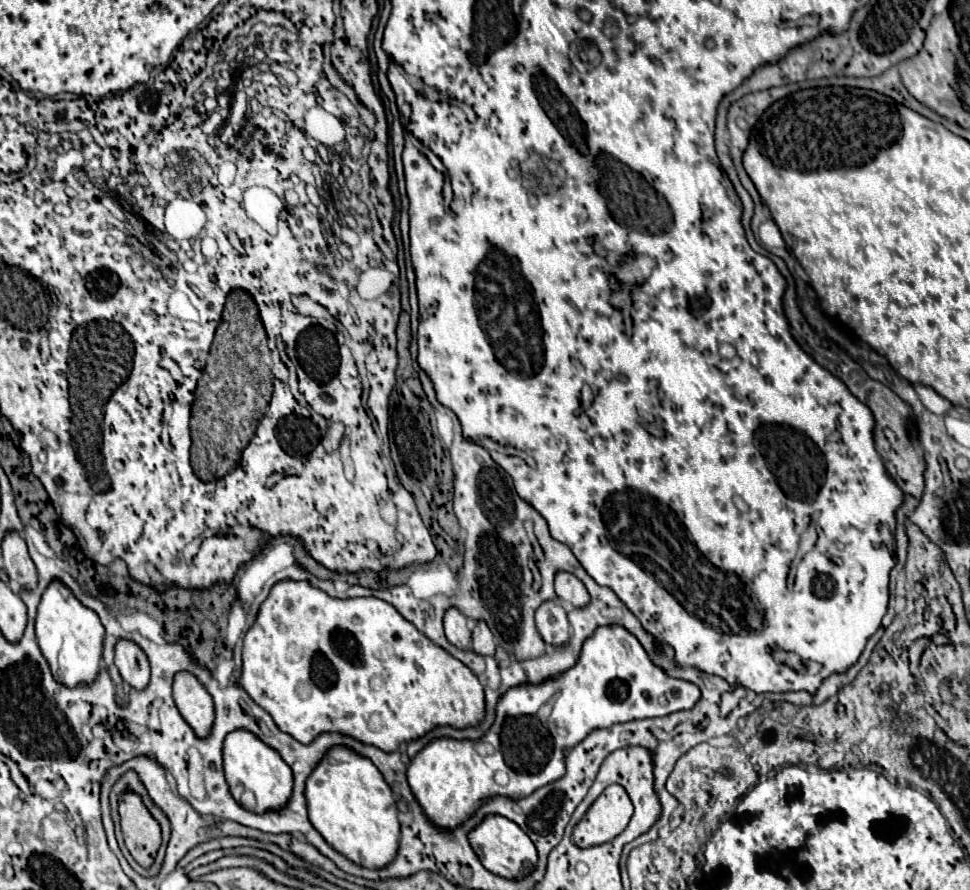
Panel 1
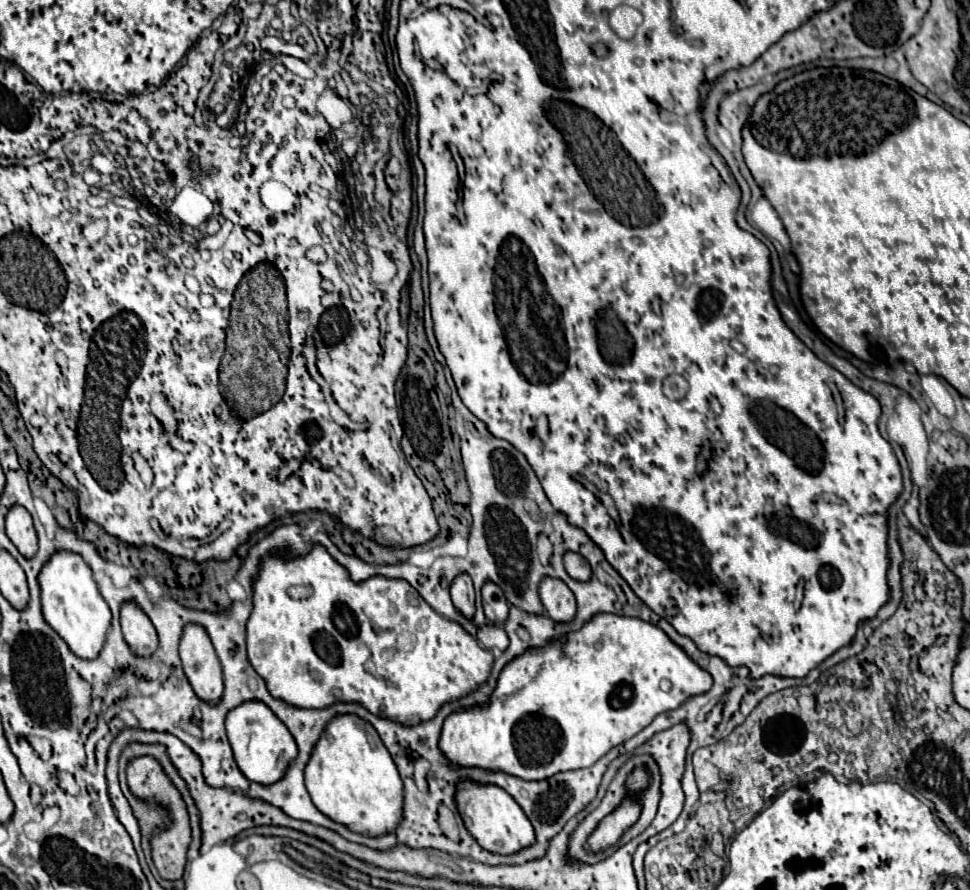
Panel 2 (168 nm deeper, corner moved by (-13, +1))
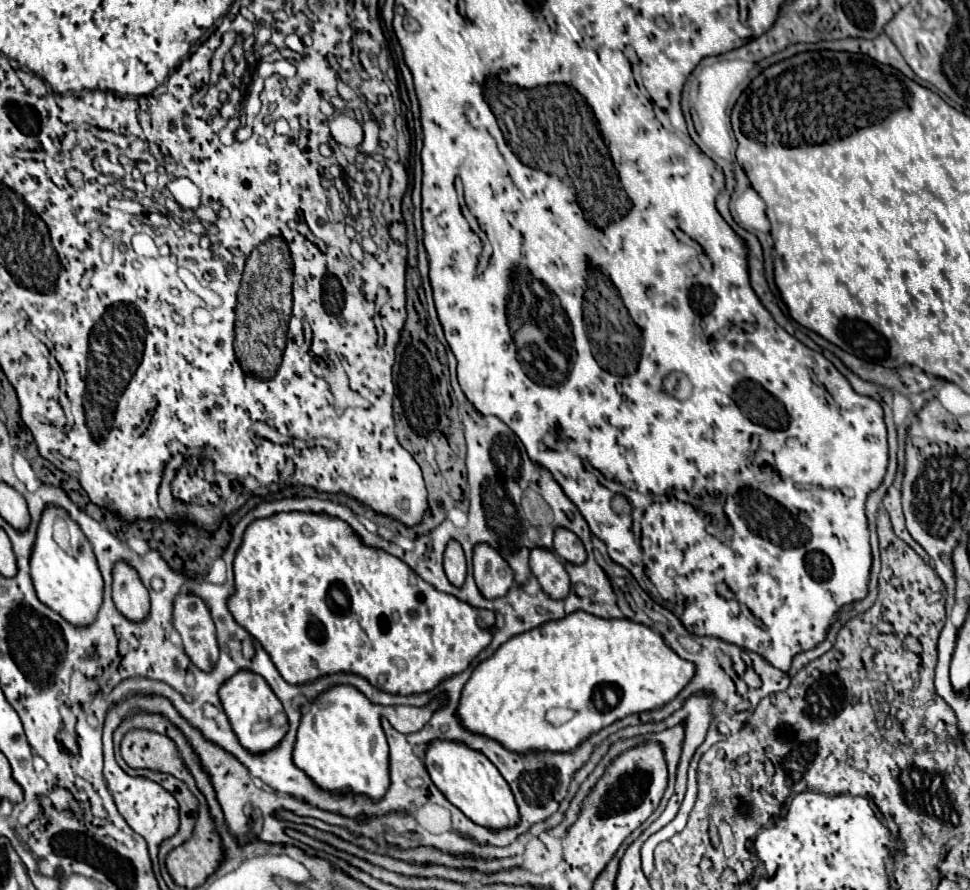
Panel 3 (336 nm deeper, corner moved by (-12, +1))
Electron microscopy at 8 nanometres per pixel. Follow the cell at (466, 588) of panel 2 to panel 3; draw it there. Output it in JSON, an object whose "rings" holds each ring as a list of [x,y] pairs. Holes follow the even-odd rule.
{"rings":[[[450,541],[448,549],[444,553],[444,571],[448,581],[454,587],[462,587],[464,579],[466,579],[466,559],[464,559],[464,551],[460,547],[460,543]]]}

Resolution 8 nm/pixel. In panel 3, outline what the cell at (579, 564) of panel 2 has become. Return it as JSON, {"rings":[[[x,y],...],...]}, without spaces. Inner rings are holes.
{"rings":[[[556,529],[554,533],[554,553],[574,565],[582,565],[586,561],[586,551],[582,547],[582,541],[566,529]]]}

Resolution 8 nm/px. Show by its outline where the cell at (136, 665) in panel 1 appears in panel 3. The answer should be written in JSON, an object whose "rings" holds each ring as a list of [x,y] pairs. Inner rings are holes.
{"rings":[[[118,563],[114,567],[114,585],[112,585],[112,599],[116,609],[134,623],[140,623],[148,617],[150,611],[150,597],[142,581],[138,579],[136,571],[126,563]]]}

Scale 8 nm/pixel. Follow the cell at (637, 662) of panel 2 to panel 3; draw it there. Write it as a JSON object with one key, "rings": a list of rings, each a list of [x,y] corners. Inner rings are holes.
{"rings":[[[574,611],[570,613],[568,617],[564,619],[558,619],[558,621],[550,621],[550,623],[544,623],[542,627],[536,627],[532,631],[526,631],[526,633],[520,633],[516,637],[512,637],[510,641],[506,641],[490,659],[482,661],[472,677],[468,679],[468,683],[464,685],[464,691],[460,695],[460,703],[458,703],[458,709],[456,709],[456,717],[458,721],[462,723],[462,727],[474,735],[482,735],[482,737],[488,737],[492,741],[498,741],[504,749],[516,753],[516,755],[528,755],[528,753],[544,753],[544,751],[550,751],[550,753],[572,753],[574,749],[578,749],[586,739],[590,739],[594,733],[606,729],[608,725],[612,725],[614,721],[618,719],[624,719],[628,715],[634,715],[634,713],[642,713],[642,711],[656,711],[660,707],[664,707],[666,703],[674,701],[676,695],[694,679],[696,675],[696,667],[694,663],[682,659],[680,655],[676,655],[668,645],[666,641],[662,639],[662,635],[654,629],[650,629],[648,625],[642,625],[642,623],[636,623],[636,621],[630,621],[630,619],[600,619],[596,615],[590,615],[586,611]],[[550,709],[568,709],[572,711],[574,715],[564,721],[562,725],[554,725],[548,721],[548,711]]]}

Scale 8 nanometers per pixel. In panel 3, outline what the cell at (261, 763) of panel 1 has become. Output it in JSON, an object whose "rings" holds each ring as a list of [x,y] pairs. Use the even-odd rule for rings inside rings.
{"rings":[[[240,671],[238,675],[230,677],[220,687],[220,701],[240,745],[252,755],[262,755],[278,747],[284,735],[288,733],[288,719],[282,709],[282,703],[260,675],[254,675],[250,671]]]}

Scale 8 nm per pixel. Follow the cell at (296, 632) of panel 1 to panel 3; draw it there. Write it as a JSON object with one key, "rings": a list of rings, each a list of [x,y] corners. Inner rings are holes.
{"rings":[[[278,513],[278,515],[272,515],[270,519],[254,521],[244,533],[244,543],[238,549],[236,559],[234,559],[236,593],[230,597],[230,611],[232,611],[234,619],[264,647],[264,651],[270,655],[270,659],[276,665],[282,679],[288,679],[290,685],[308,685],[326,675],[354,673],[354,675],[360,675],[362,679],[366,679],[372,687],[392,693],[392,695],[422,695],[422,693],[430,693],[444,679],[450,679],[450,677],[462,673],[480,655],[480,651],[484,651],[490,645],[492,633],[488,629],[480,627],[478,611],[474,607],[458,601],[456,597],[452,597],[448,593],[436,591],[420,577],[418,577],[416,585],[410,585],[408,583],[410,575],[412,575],[412,571],[410,571],[410,567],[406,567],[406,563],[402,563],[400,559],[394,559],[392,555],[386,555],[384,551],[366,547],[354,535],[354,531],[338,519],[332,519],[328,515],[314,515],[314,513]]]}

